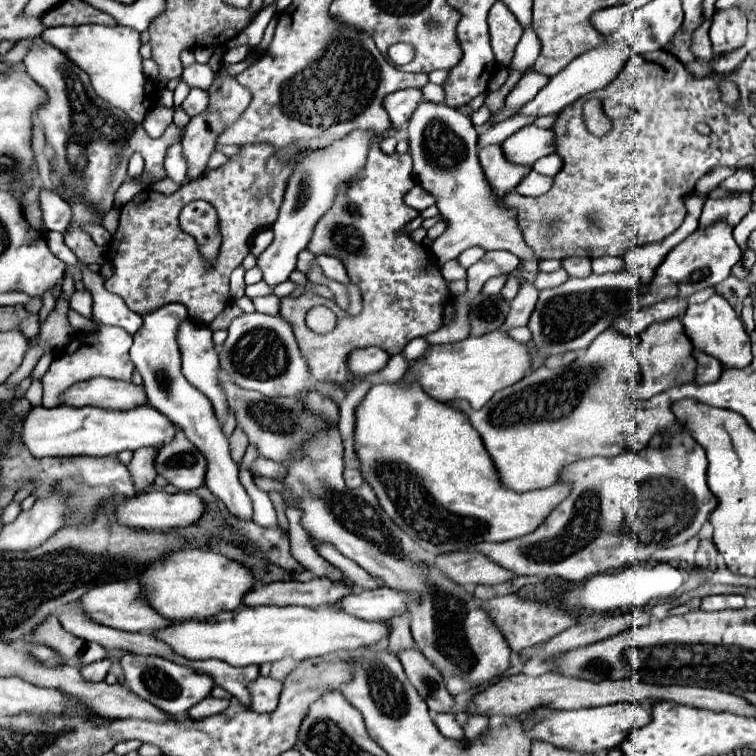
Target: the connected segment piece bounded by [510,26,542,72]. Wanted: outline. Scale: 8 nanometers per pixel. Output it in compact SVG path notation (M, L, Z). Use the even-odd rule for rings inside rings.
M526 26L524 32L522 32L522 38L516 46L516 52L514 52L514 58L512 58L512 66L510 68L516 68L520 72L526 72L528 68L534 66L538 54L540 54L540 40L534 32L532 26Z

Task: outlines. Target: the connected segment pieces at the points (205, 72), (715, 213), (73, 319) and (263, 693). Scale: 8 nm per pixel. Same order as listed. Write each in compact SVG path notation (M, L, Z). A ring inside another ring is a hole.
M192 64L192 66L184 68L184 72L182 72L182 80L190 88L200 88L200 90L208 90L214 76L216 74L206 64Z
M732 192L730 198L722 198L722 200L708 198L700 216L700 224L706 226L716 220L724 220L736 226L750 212L750 206L752 206L752 194Z
M68 310L68 322L70 322L70 326L72 326L76 332L90 332L90 330L94 330L94 324L92 324L90 320L82 318L80 314L76 314L74 310Z
M258 676L254 682L248 684L250 694L252 694L252 710L254 712L272 712L278 706L280 700L280 690L282 690L282 682L274 680L274 678L264 678Z

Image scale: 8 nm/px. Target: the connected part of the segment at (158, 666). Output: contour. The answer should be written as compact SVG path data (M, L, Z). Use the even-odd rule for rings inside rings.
M124 652L120 664L124 668L124 678L128 680L128 688L146 702L152 702L156 708L166 710L166 714L170 716L188 712L192 706L202 702L214 686L208 674L200 670L190 670L190 666L182 666L160 656L138 656L132 652Z

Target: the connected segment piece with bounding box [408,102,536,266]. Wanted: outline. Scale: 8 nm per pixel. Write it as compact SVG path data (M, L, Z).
M420 102L408 122L408 136L414 176L418 184L436 198L436 206L448 224L446 232L430 246L438 266L458 258L458 254L472 246L508 250L520 260L536 260L516 226L516 210L504 206L504 198L494 194L492 186L486 182L478 162L478 132L468 116L446 104Z

